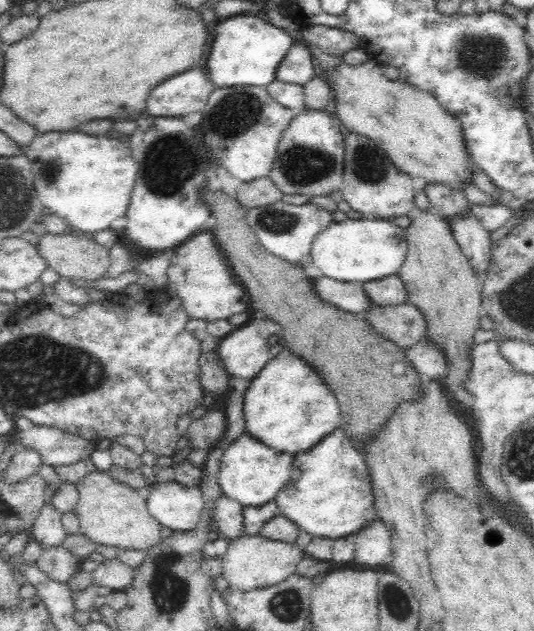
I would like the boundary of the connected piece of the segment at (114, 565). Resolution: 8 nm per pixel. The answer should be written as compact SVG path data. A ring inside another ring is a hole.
M117 557L104 559L92 571L93 584L99 587L110 588L112 591L124 591L126 587L129 587L133 583L135 573L135 568L128 567Z

